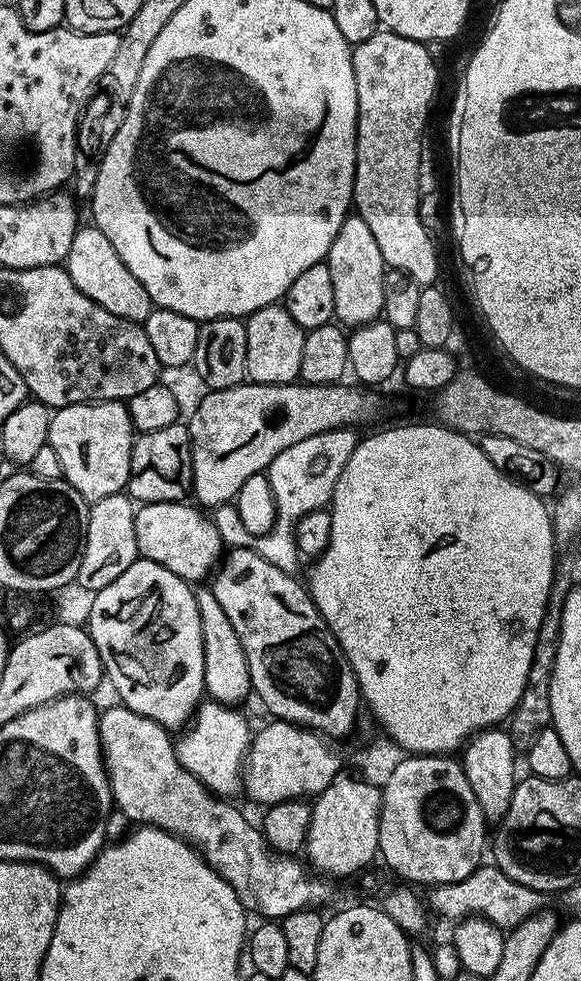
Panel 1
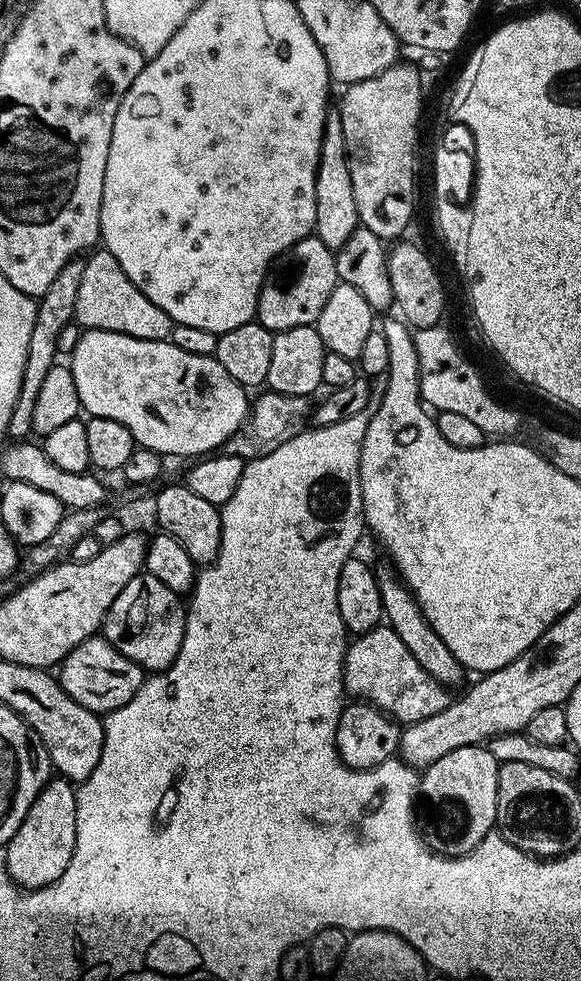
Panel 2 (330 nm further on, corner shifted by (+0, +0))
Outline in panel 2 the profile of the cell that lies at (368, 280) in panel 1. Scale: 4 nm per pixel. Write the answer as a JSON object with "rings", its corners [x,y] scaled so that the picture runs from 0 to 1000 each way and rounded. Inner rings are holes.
{"rings":[[[566,113],[558,125],[558,140],[551,154],[551,168],[544,178],[544,231],[540,240],[561,247],[561,251],[573,255],[585,254],[609,239],[613,232],[621,231],[616,222],[616,210],[609,206],[609,190],[602,190],[602,169],[596,157],[596,145],[589,137],[589,124],[583,113]]]}

